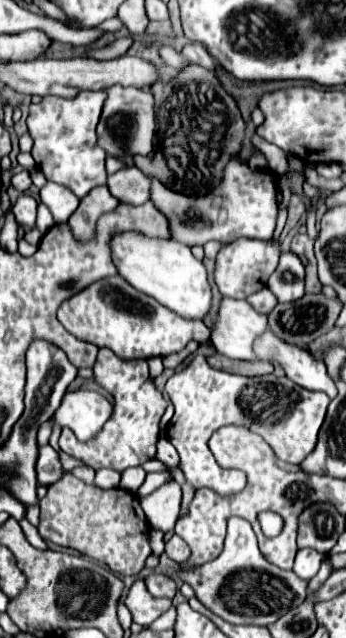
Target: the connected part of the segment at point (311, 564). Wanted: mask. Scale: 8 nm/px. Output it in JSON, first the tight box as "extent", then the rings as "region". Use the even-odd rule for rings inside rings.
{"extent":[294,549,322,579],"region":[[[300,549],[298,555],[296,555],[296,561],[294,561],[294,573],[300,577],[300,579],[312,579],[318,569],[320,569],[320,561],[322,561],[322,553],[314,551],[314,549]]]}

